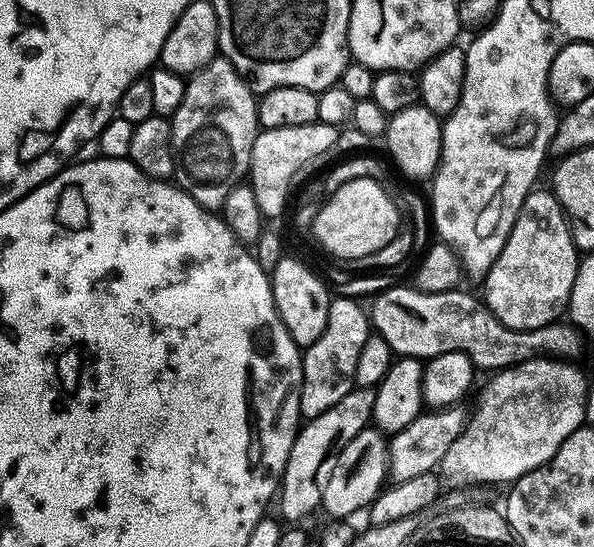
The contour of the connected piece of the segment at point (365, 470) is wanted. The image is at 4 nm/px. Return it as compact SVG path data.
M368 427L361 431L361 435L355 436L355 438L350 441L350 443L345 443L345 447L343 450L339 452L337 455L337 459L333 463L333 471L329 471L329 483L325 483L325 491L323 492L323 503L321 506L322 512L327 512L326 515L328 518L331 519L351 519L354 518L354 513L359 513L368 508L370 506L371 502L375 500L376 497L379 496L380 493L383 492L385 488L385 482L388 480L389 474L387 472L387 446L389 444L388 438L384 436L384 434L380 433L378 429L374 427Z

